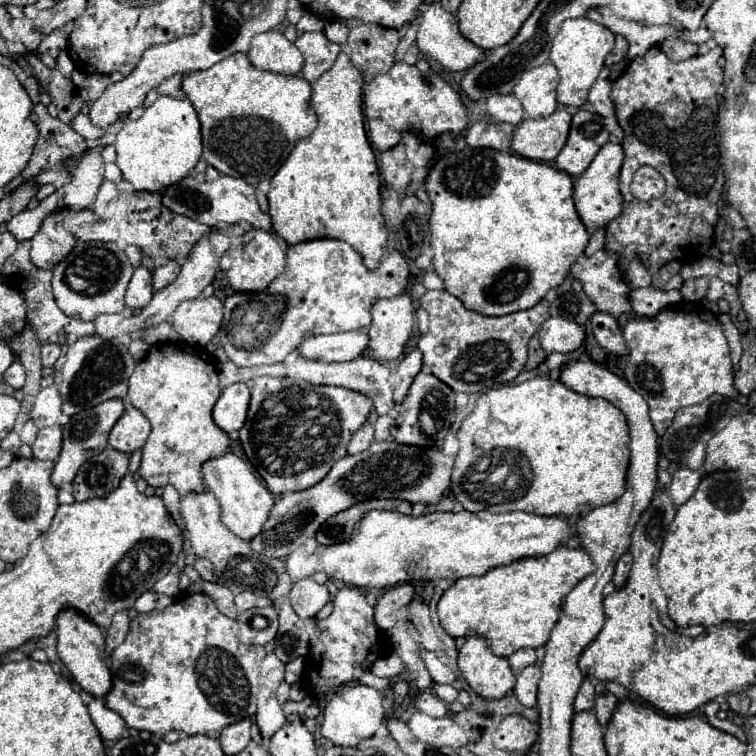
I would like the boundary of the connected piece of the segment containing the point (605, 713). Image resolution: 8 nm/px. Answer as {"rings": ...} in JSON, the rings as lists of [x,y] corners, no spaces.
{"rings":[[[606,692],[606,694],[602,694],[602,696],[598,696],[598,700],[596,700],[596,716],[598,716],[598,722],[602,724],[602,726],[606,726],[608,722],[610,722],[610,718],[612,718],[612,714],[614,714],[614,710],[616,710],[616,706],[618,706],[618,696],[614,696],[612,692]]]}

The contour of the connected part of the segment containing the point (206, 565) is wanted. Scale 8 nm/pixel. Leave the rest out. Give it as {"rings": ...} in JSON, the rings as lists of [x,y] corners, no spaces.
{"rings":[[[198,558],[198,560],[196,560],[196,572],[200,574],[202,580],[206,580],[206,582],[216,582],[216,576],[214,576],[214,572],[212,572],[212,562],[210,562],[210,560]]]}

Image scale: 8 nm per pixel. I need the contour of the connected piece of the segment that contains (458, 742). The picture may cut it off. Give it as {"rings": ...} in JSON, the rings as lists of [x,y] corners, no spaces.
{"rings":[[[414,712],[408,722],[412,734],[432,746],[450,746],[450,748],[462,748],[468,744],[466,732],[456,724],[452,716],[444,718],[432,718],[422,712]]]}

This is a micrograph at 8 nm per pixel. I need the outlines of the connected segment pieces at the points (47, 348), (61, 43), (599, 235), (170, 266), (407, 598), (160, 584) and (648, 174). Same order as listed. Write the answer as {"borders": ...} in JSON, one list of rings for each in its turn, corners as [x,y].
{"borders":[[[[44,344],[42,346],[42,362],[44,366],[54,366],[60,356],[60,344]]],[[[54,30],[54,32],[50,32],[42,38],[42,44],[40,44],[38,52],[44,52],[44,54],[56,58],[66,48],[66,44],[68,44],[66,34],[62,30]]],[[[598,228],[596,232],[592,232],[592,236],[590,236],[590,242],[588,242],[588,246],[586,246],[584,254],[586,254],[586,256],[592,256],[594,252],[602,250],[602,248],[604,248],[604,240],[606,240],[604,228]]],[[[174,260],[168,262],[166,266],[156,268],[156,270],[154,270],[154,288],[156,288],[156,290],[162,290],[162,288],[168,286],[170,282],[174,282],[178,270],[180,270],[180,266],[178,266],[178,262],[174,262]]],[[[396,584],[390,590],[386,590],[386,594],[378,600],[374,612],[376,612],[376,624],[382,630],[392,628],[398,622],[398,612],[408,606],[414,598],[412,594],[414,586],[412,584]]],[[[168,572],[164,578],[160,578],[154,584],[154,590],[166,596],[176,596],[178,594],[178,574],[176,572]]],[[[640,166],[634,174],[634,180],[632,180],[630,188],[632,188],[632,194],[638,200],[654,200],[654,198],[664,194],[666,180],[652,166]]]]}

